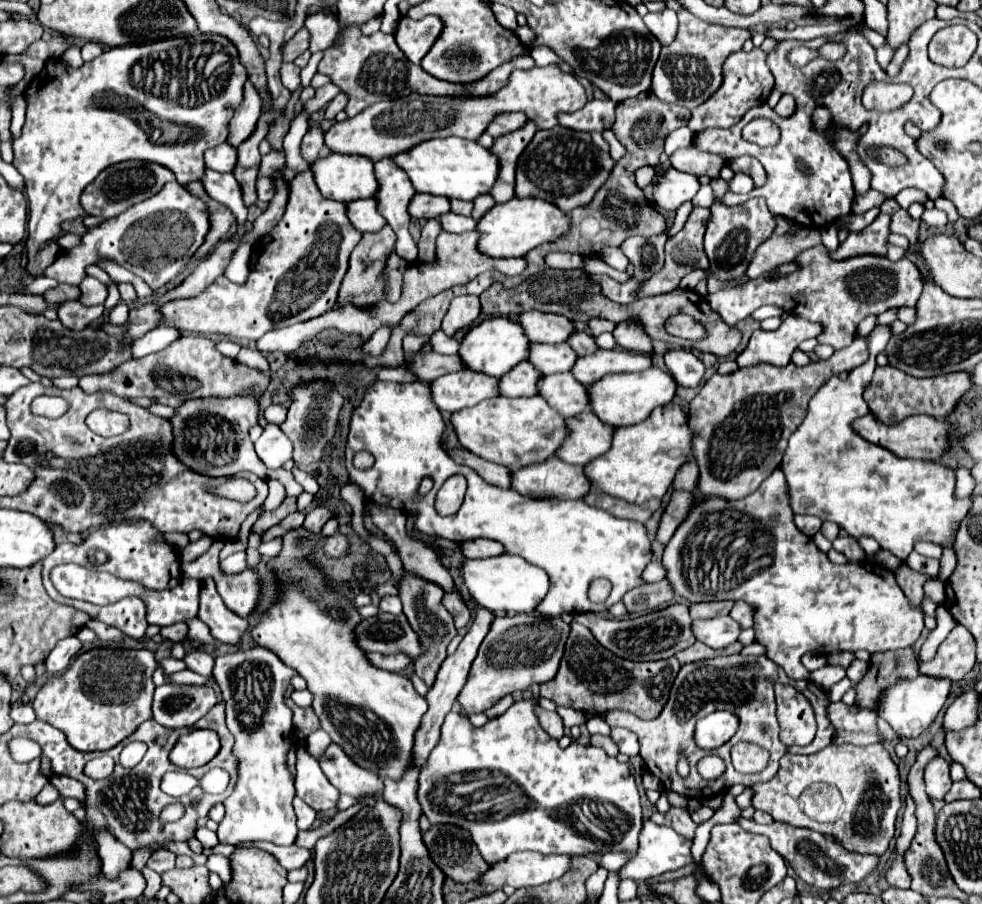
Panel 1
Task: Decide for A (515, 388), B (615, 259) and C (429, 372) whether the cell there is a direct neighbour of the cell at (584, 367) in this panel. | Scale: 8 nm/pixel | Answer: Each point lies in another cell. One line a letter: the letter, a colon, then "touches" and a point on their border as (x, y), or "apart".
A: apart
B: apart
C: apart

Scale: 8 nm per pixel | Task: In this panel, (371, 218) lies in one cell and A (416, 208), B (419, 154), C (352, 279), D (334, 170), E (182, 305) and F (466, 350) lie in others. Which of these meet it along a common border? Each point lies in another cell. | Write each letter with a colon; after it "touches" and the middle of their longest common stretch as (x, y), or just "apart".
A: apart
B: apart
C: touches (376, 232)
D: touches (361, 198)
E: touches (351, 222)
F: apart

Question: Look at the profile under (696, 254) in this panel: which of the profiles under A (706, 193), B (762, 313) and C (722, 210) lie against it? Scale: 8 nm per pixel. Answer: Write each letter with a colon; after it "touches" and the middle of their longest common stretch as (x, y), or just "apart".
A: touches (702, 206)
B: apart
C: touches (703, 239)

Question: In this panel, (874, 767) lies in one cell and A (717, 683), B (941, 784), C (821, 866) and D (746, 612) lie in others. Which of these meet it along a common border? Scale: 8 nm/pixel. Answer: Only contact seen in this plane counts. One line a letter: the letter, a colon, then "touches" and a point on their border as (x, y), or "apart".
A: touches (776, 771)
B: apart
C: touches (828, 836)
D: apart

